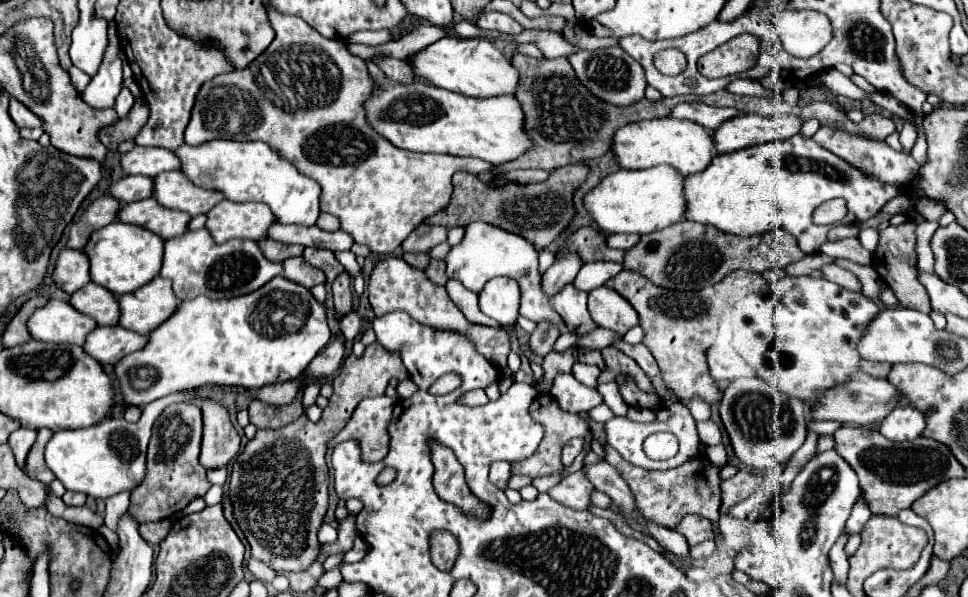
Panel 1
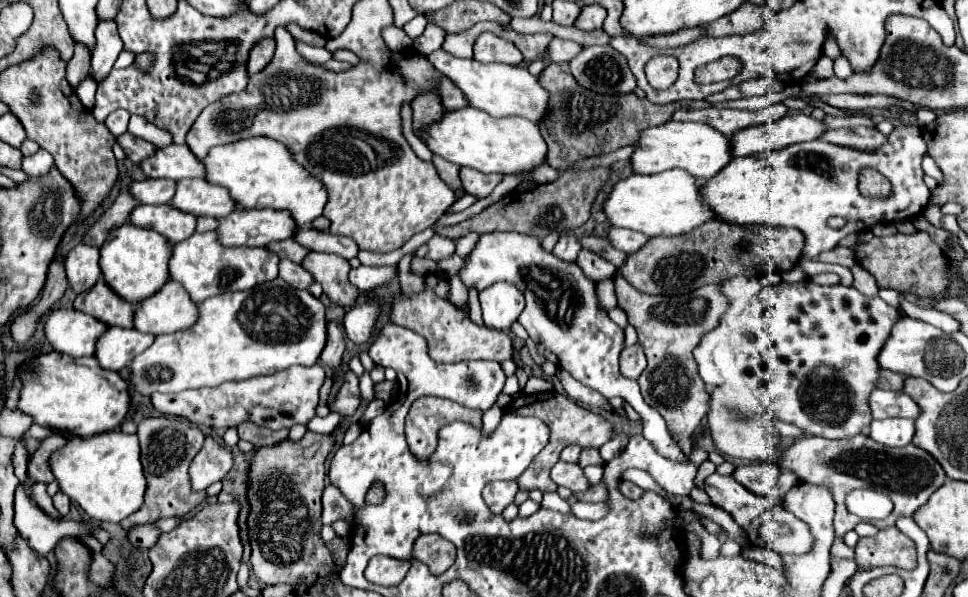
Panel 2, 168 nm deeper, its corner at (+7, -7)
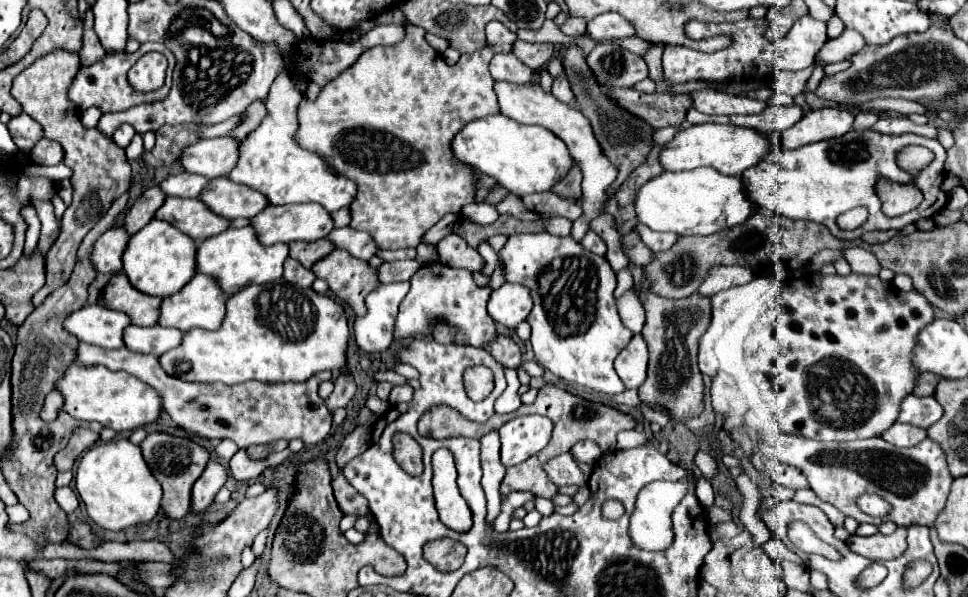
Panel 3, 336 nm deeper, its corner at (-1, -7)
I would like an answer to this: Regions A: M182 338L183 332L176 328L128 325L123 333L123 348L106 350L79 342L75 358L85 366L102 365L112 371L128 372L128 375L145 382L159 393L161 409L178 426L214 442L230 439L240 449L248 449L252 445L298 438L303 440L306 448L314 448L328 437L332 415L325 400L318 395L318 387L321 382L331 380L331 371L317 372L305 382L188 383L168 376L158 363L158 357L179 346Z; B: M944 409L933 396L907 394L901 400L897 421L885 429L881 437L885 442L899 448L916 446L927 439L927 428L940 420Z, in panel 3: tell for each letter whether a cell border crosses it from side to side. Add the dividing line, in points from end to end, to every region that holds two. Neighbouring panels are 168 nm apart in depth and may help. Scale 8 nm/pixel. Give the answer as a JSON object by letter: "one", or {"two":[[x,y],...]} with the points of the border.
{"A":{"two":[[124,347],[131,351],[149,353],[157,357]]},"B":{"two":[[897,421],[911,423],[926,429]]}}

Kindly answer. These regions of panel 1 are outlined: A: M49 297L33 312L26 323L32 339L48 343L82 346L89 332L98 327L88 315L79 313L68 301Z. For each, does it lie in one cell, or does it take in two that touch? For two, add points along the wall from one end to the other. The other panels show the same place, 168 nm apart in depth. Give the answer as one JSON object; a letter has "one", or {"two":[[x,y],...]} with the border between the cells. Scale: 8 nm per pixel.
{"A":"one"}

